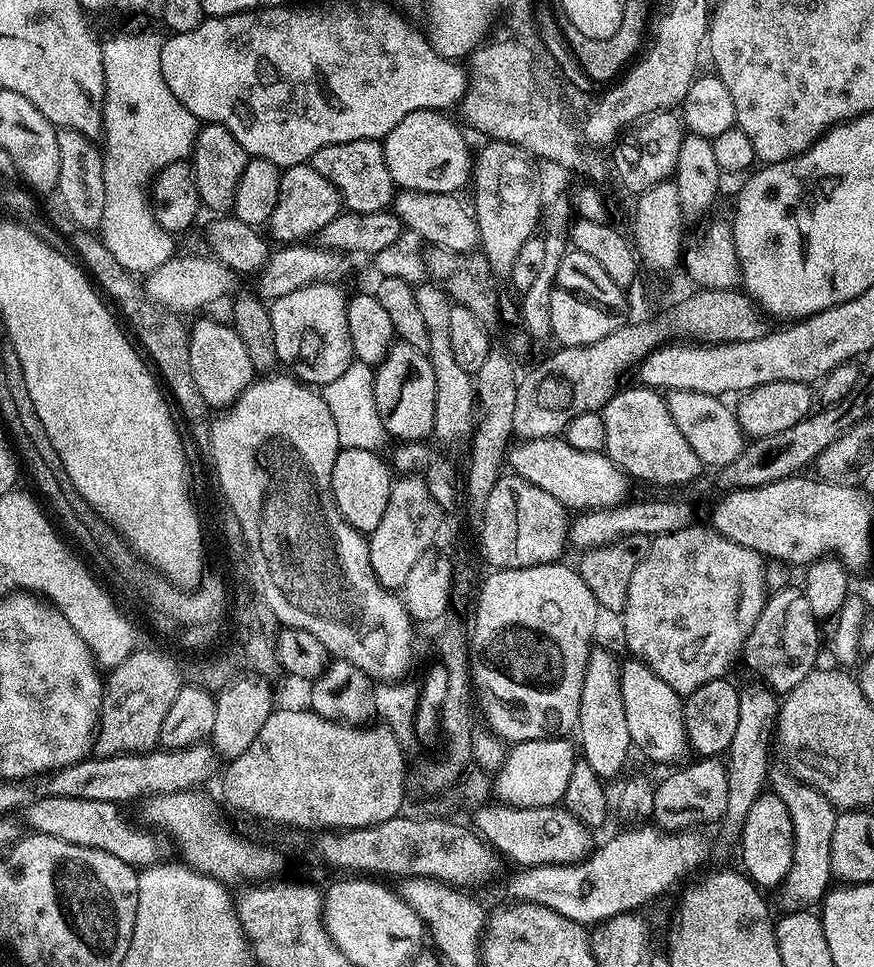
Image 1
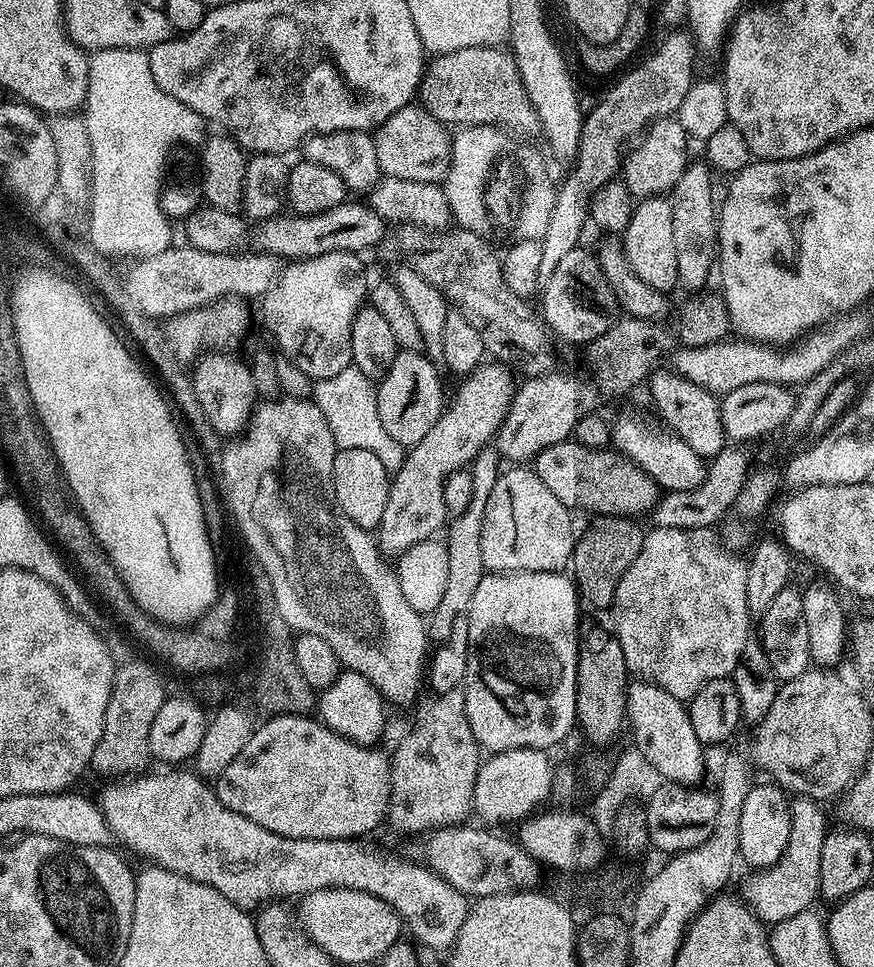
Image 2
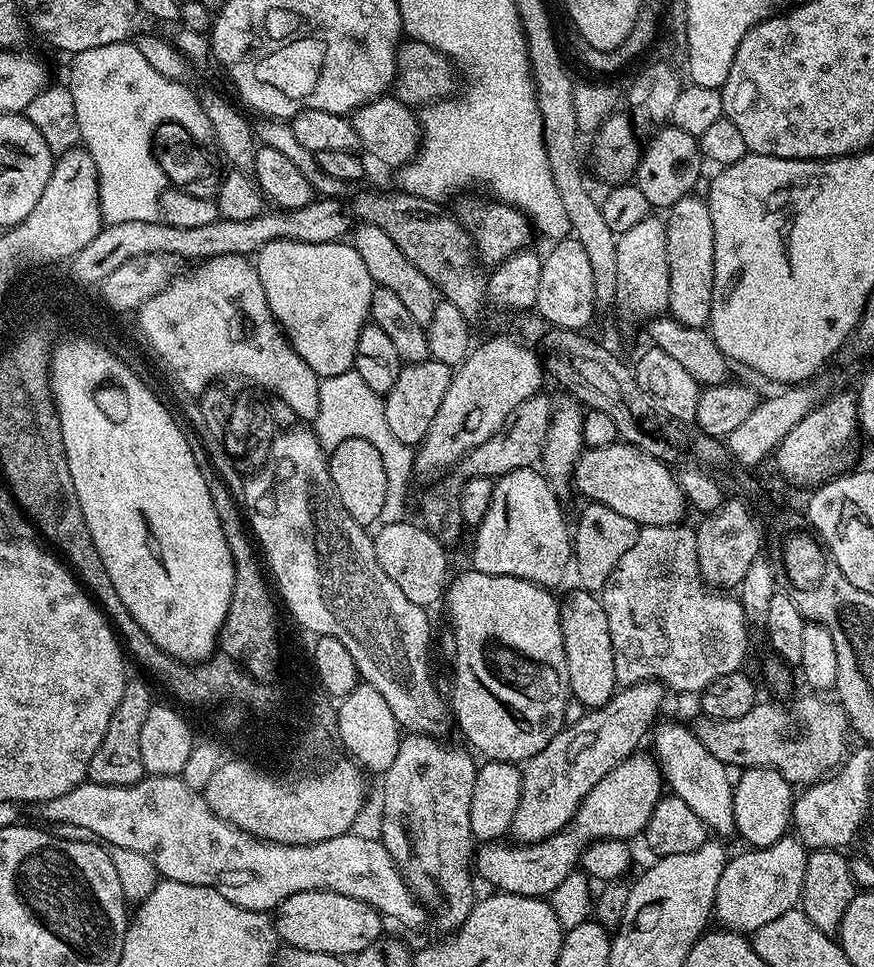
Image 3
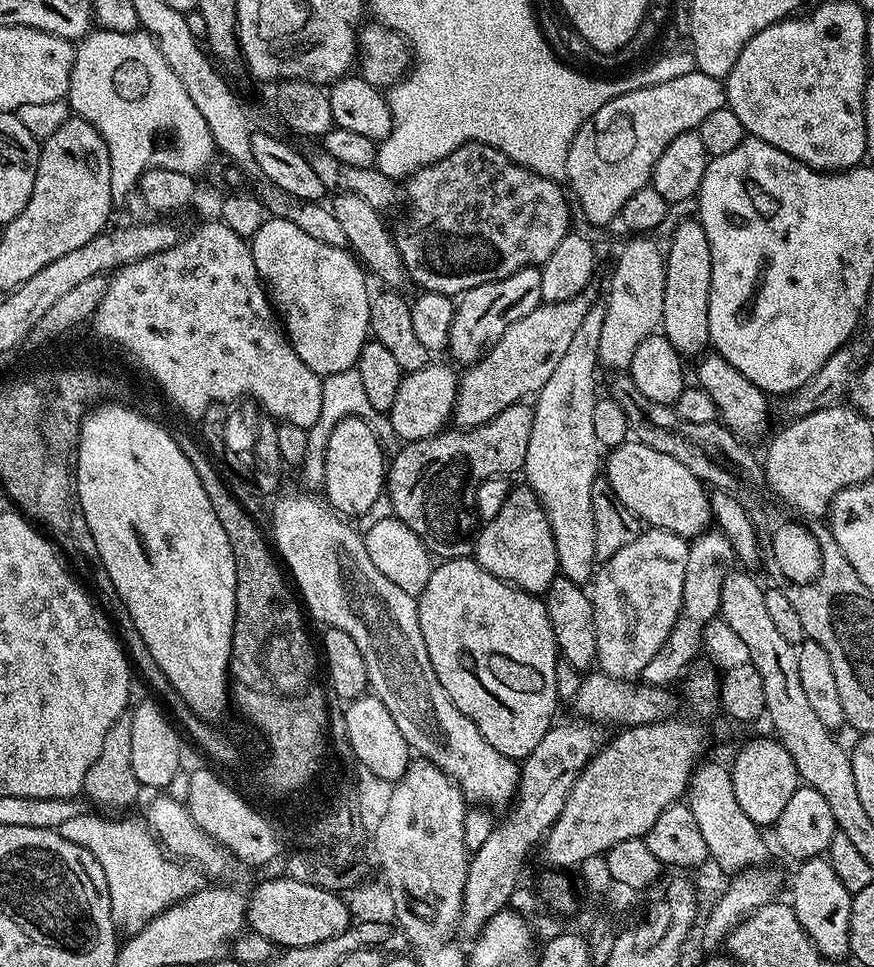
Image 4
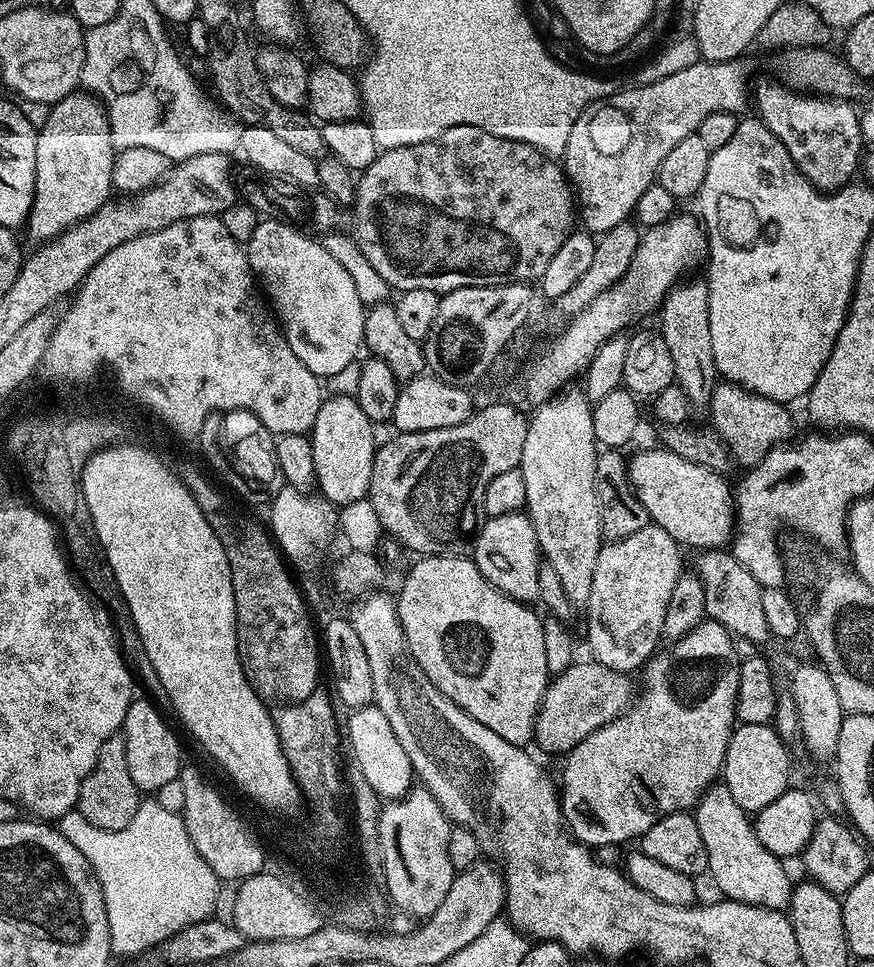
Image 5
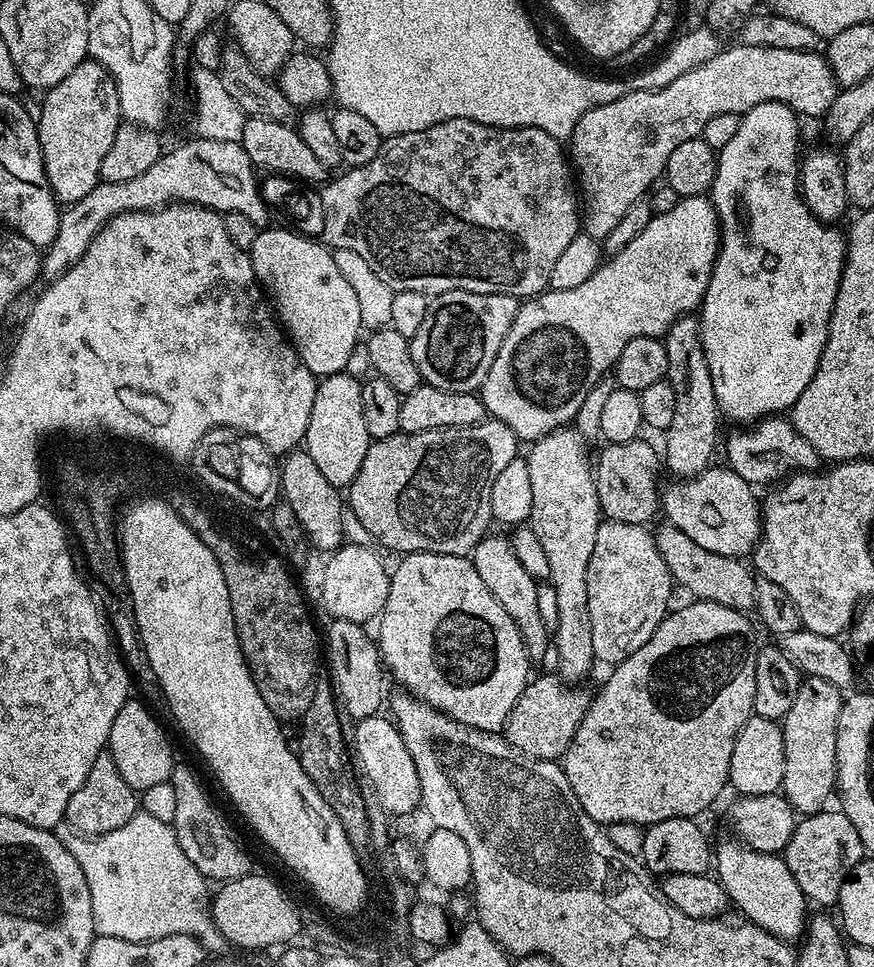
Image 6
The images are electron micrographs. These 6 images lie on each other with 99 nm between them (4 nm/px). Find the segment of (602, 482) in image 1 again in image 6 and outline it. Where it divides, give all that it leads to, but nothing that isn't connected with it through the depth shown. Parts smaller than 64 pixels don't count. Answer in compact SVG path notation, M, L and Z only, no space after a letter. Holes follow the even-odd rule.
M709 466L698 476L672 482L668 489L662 492L662 512L665 512L667 523L678 526L682 534L686 534L693 542L698 542L702 550L710 550L714 554L744 558L755 549L760 541L762 527L762 504L756 500L757 489L747 484L732 468L727 466Z

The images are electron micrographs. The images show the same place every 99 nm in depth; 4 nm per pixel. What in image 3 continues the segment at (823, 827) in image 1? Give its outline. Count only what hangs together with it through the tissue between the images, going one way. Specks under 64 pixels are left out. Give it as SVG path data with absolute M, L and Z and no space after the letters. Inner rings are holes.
M795 834L784 836L778 842L765 848L748 848L744 851L746 852L738 856L733 855L727 866L723 868L722 877L718 882L718 894L715 895L713 913L723 929L741 934L751 934L801 903L809 851L801 842L800 837Z

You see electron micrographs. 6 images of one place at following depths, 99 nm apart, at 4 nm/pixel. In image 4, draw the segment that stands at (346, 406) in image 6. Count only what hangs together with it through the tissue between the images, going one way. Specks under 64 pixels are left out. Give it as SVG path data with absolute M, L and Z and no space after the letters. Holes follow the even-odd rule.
M359 416L346 417L330 431L325 450L323 495L327 503L345 518L359 518L373 504L382 500L386 492L386 456L378 437L372 433L367 419Z

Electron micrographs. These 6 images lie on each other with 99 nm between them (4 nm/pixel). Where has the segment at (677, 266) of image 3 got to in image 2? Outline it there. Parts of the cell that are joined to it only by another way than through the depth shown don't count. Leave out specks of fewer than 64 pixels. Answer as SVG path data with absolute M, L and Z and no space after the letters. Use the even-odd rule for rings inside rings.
M689 162L678 186L670 193L674 210L674 248L678 254L678 281L692 290L705 287L718 260L718 196L712 193L714 172L707 163Z

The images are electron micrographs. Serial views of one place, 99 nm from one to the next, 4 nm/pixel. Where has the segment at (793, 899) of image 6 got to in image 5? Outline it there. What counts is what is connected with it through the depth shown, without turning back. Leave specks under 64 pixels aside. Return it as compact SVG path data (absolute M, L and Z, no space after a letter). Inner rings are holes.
M723 782L713 784L704 793L694 809L694 815L702 842L706 842L707 875L712 876L713 882L724 891L721 893L727 899L777 910L789 907L794 880L788 877L787 870L780 865L783 864L781 857L770 854L770 850L758 842L749 813L738 806L738 802L734 802L734 794L730 794Z

